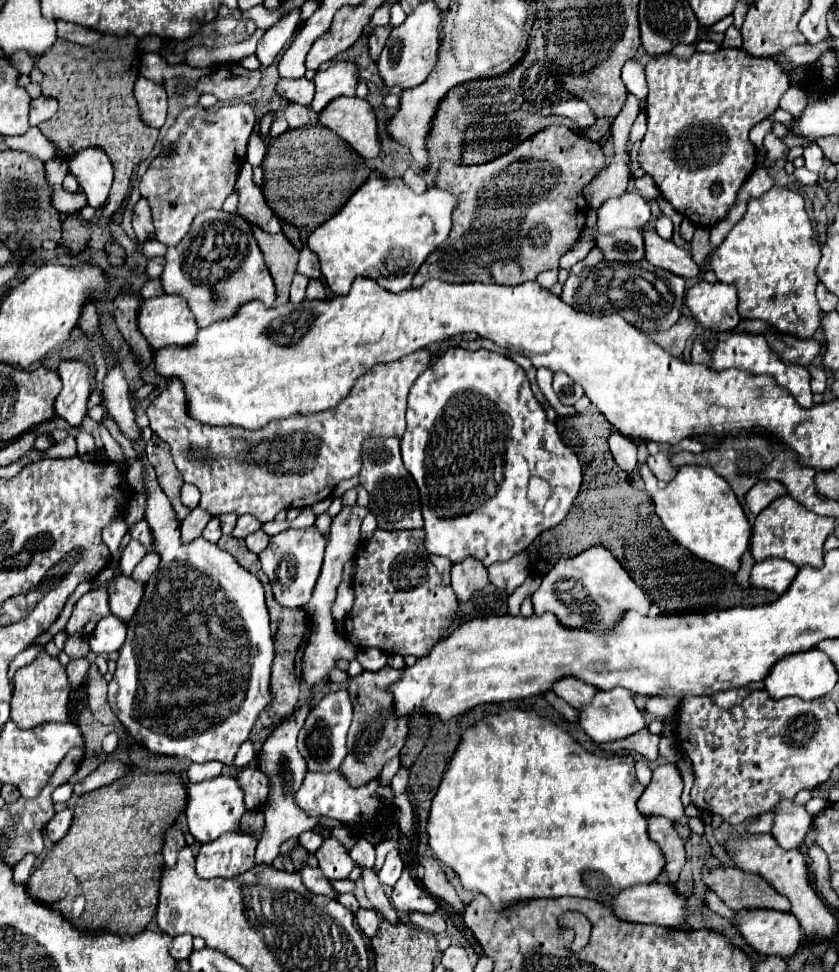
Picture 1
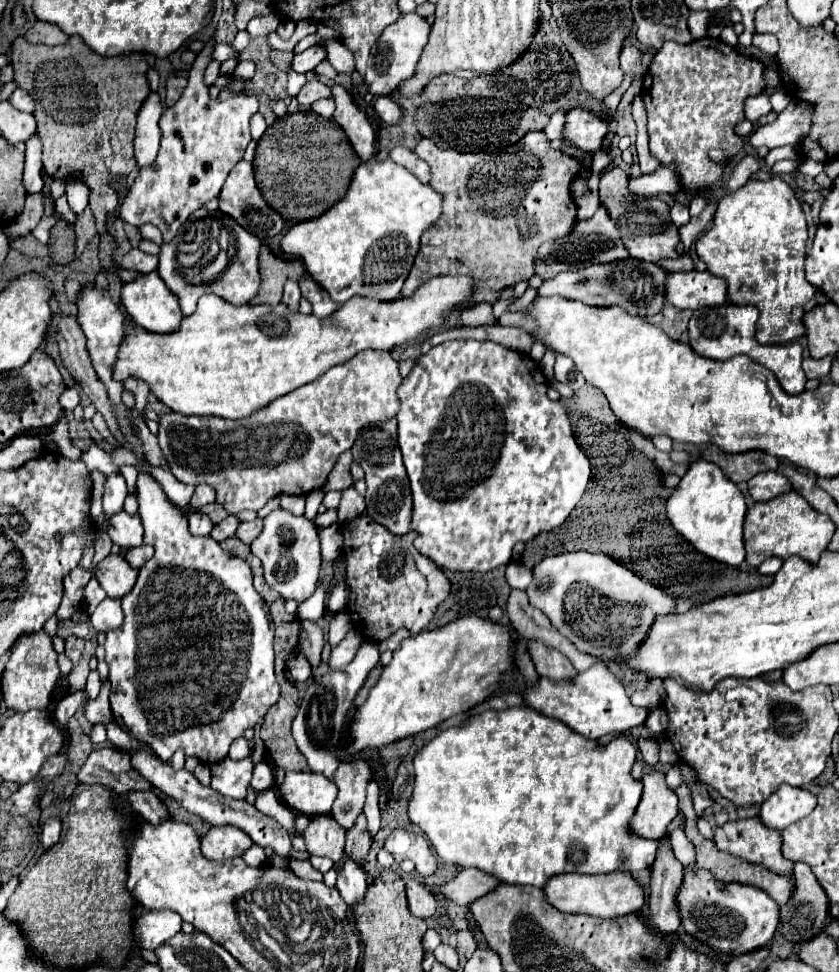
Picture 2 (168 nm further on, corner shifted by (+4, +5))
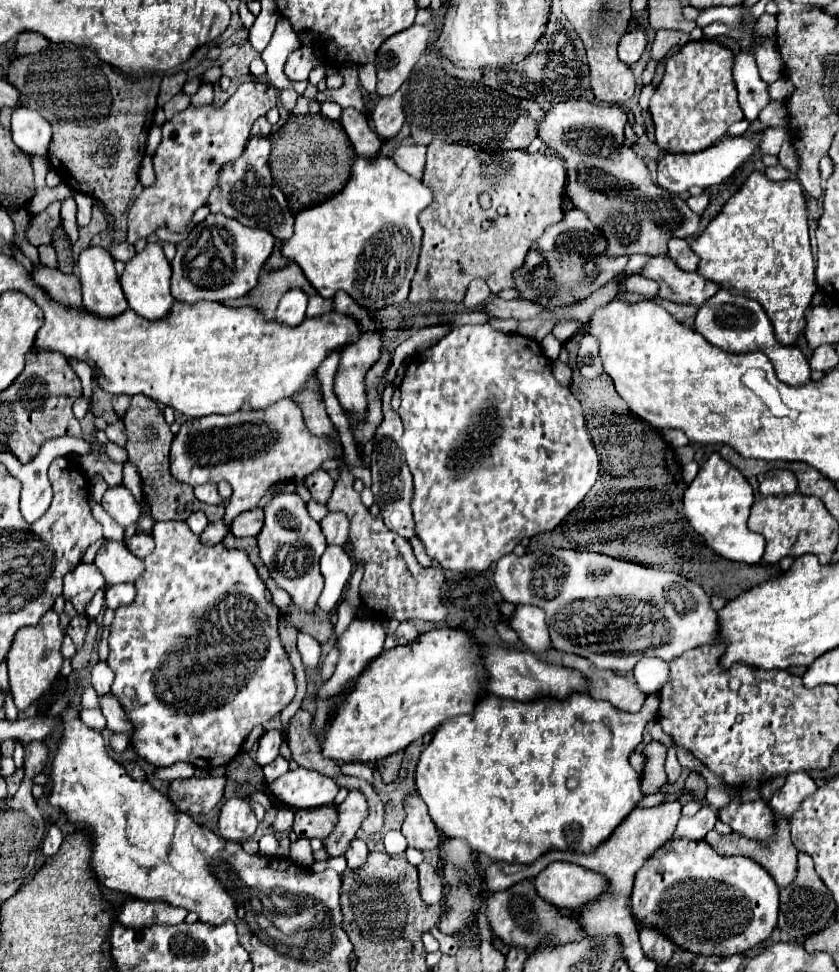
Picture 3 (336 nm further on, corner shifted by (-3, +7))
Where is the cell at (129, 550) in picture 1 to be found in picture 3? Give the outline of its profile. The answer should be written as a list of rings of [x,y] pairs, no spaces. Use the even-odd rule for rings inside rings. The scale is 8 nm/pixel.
[[[126,486],[108,488],[102,498],[102,508],[126,530],[132,524],[138,524],[140,520],[140,504],[134,500],[130,490]]]

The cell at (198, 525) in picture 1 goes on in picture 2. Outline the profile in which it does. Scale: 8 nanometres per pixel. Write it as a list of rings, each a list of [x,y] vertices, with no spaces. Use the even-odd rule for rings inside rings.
[[[203,484],[203,486],[197,486],[197,490],[195,490],[193,498],[191,498],[191,504],[193,504],[193,508],[199,508],[203,504],[215,502],[215,498],[217,498],[217,492],[211,486]]]

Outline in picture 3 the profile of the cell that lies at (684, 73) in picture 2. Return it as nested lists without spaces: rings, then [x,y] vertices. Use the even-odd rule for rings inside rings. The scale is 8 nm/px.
[[[690,40],[666,58],[664,78],[650,100],[658,148],[664,152],[696,152],[724,140],[728,128],[744,120],[732,66],[732,50],[714,40]]]

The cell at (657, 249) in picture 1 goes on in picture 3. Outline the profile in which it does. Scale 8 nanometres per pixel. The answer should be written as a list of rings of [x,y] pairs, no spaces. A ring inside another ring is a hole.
[[[568,100],[546,112],[546,120],[538,126],[538,136],[566,162],[566,196],[576,208],[588,212],[590,220],[604,232],[610,256],[664,256],[668,254],[668,242],[696,234],[702,218],[676,194],[660,188],[650,178],[644,160],[622,146],[624,126],[626,112],[620,106]]]

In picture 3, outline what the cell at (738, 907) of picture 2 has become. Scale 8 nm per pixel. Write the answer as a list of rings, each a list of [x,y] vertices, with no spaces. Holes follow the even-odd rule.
[[[668,840],[636,874],[632,890],[632,912],[640,928],[656,926],[684,950],[690,950],[698,956],[732,956],[742,954],[770,938],[778,922],[778,886],[774,878],[750,858],[718,856],[702,840]]]

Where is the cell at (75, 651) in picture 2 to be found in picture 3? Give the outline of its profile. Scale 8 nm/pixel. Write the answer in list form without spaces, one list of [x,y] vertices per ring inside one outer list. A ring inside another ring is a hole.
[[[76,616],[76,618],[72,618],[70,626],[66,628],[66,634],[72,638],[72,642],[76,644],[78,650],[80,650],[82,644],[84,644],[86,630],[88,630],[88,618],[84,618],[84,616]]]

